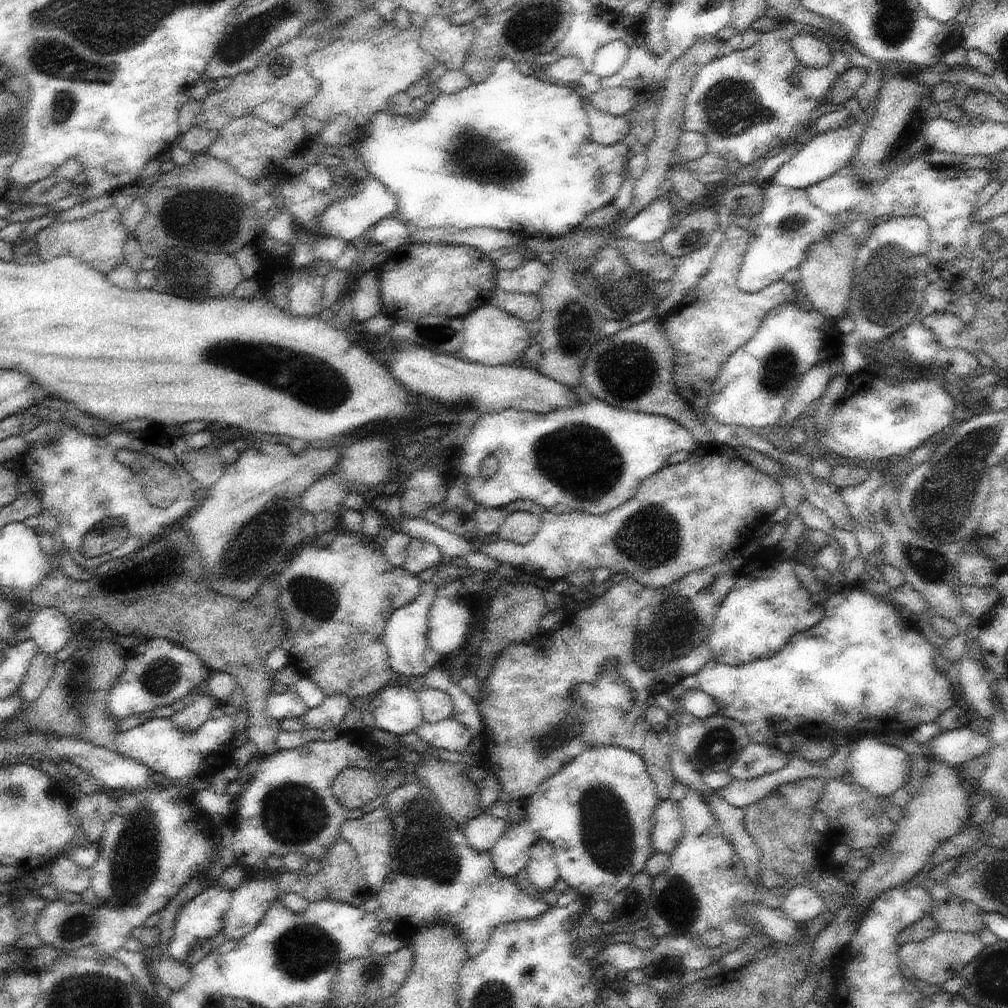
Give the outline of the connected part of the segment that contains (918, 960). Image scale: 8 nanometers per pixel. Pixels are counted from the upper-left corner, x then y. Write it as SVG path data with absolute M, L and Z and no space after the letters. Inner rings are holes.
M936 931L933 936L919 942L910 942L899 946L899 959L908 967L914 977L930 985L942 985L954 979L974 959L985 945L978 934Z

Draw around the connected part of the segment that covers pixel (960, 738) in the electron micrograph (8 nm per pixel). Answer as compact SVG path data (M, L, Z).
M969 727L940 732L932 740L924 744L935 759L960 768L970 760L990 753L991 738L972 731Z

